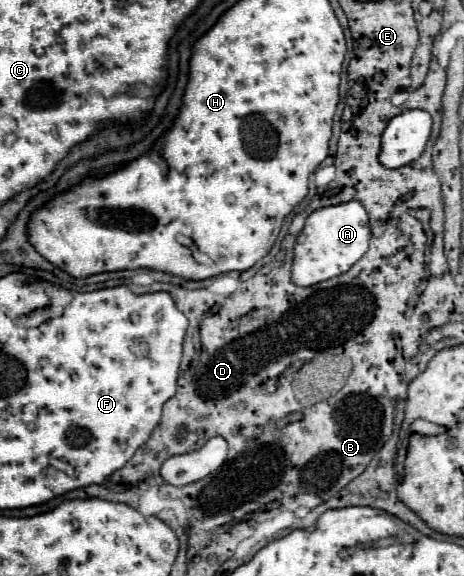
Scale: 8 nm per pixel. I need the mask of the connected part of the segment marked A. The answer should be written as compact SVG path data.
M352 200L352 202L314 210L306 218L304 232L298 236L294 246L292 282L296 286L314 286L318 282L348 272L352 264L356 264L368 250L368 240L370 240L368 214L360 202Z

